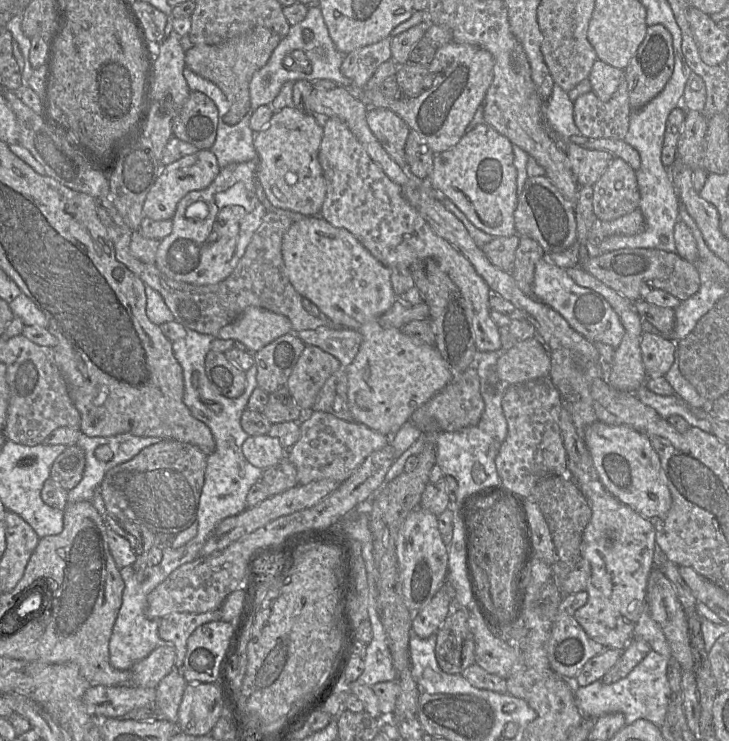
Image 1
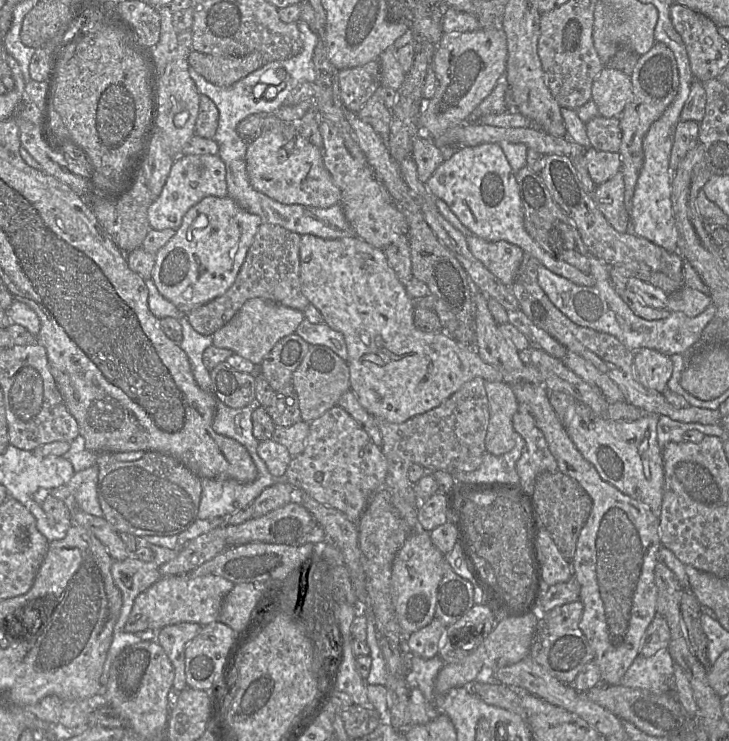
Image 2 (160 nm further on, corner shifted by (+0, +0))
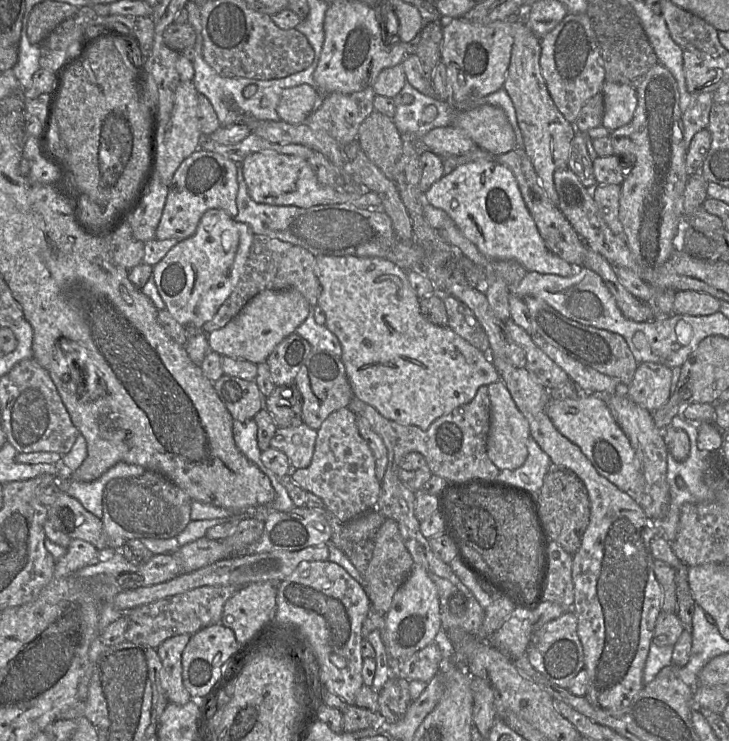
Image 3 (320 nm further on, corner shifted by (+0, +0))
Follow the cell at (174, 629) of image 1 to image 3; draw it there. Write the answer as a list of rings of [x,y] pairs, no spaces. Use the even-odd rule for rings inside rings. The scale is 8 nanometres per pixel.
[[[190,634],[173,636],[156,649],[162,662],[161,686],[169,703],[184,705],[192,699],[182,677],[182,653],[190,638]]]

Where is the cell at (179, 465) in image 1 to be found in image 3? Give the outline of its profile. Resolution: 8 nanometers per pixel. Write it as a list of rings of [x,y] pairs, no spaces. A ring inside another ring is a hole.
[[[157,472],[110,480],[103,491],[102,522],[107,548],[115,551],[132,539],[178,536],[191,521],[192,502],[186,492]]]

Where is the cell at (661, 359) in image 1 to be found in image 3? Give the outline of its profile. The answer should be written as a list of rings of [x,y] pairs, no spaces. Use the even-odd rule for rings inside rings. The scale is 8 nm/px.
[[[654,362],[637,365],[634,377],[626,388],[626,394],[639,406],[653,413],[670,398],[672,370]]]

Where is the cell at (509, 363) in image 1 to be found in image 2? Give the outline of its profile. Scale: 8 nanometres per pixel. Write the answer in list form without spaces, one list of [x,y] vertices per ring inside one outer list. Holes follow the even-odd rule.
[[[311,234],[301,235],[300,285],[302,293],[323,316],[324,322],[343,334],[348,358],[350,390],[361,406],[374,418],[391,423],[403,423],[413,416],[425,413],[441,405],[457,392],[463,384],[475,377],[490,382],[542,384],[543,378],[531,363],[521,370],[506,372],[484,362],[471,346],[458,343],[445,331],[426,333],[418,330],[413,322],[414,302],[388,265],[384,249],[378,249],[353,236],[323,239]]]

